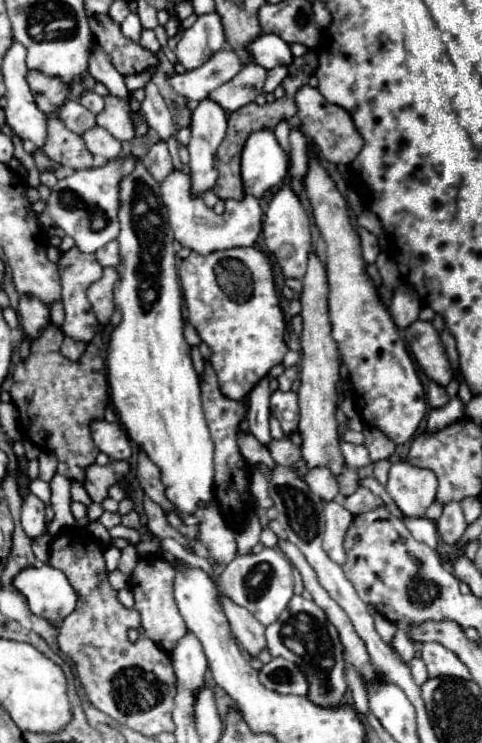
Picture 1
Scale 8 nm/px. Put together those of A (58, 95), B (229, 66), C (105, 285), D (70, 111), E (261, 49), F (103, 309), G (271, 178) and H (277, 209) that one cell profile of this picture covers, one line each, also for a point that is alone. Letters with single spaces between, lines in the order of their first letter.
A
B
C F
D
E
G
H

